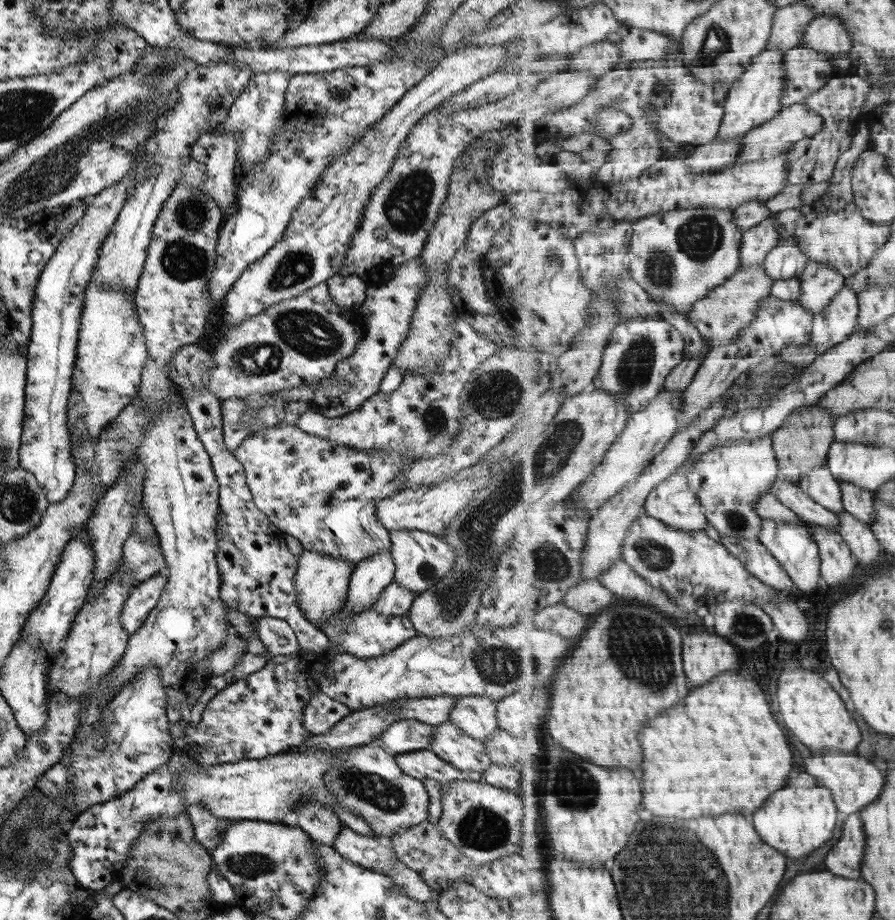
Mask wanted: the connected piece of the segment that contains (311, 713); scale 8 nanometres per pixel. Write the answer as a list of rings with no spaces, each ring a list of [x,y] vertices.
[[[321,691],[310,694],[304,705],[302,727],[311,735],[326,733],[337,721],[352,713],[344,704],[325,696]]]

